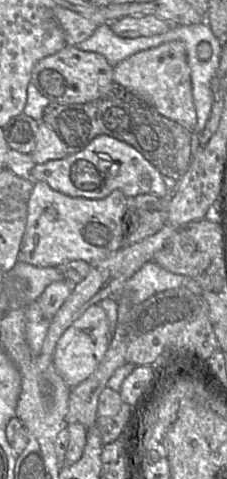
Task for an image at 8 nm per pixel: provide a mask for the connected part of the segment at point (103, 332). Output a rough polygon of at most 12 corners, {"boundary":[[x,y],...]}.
{"boundary":[[100,304],[62,333],[53,363],[69,388],[94,372],[111,339]]}

